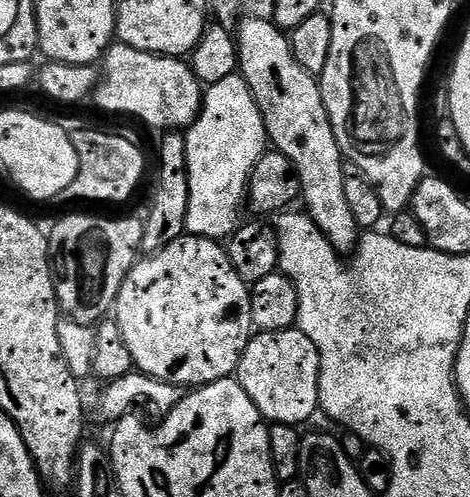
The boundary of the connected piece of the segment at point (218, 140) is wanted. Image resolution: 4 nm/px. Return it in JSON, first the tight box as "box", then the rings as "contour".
{"box":[185,73,268,240],"contour":[[[227,73],[224,81],[216,81],[205,88],[202,111],[185,136],[188,153],[187,228],[193,229],[199,239],[229,240],[240,226],[238,214],[248,199],[250,174],[268,150],[262,114],[241,74]]]}

